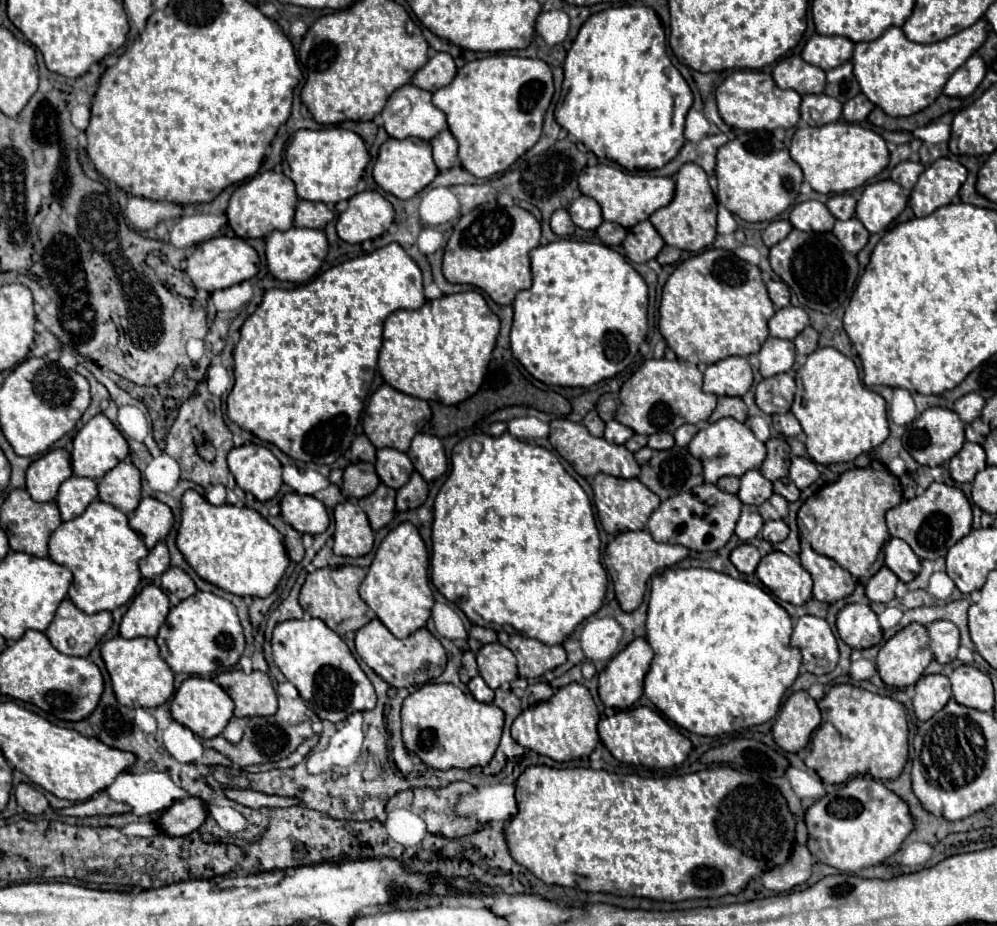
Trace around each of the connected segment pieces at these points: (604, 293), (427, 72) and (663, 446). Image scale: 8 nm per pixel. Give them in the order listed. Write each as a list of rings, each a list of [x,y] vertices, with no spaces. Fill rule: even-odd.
[[[556,240],[546,246],[538,246],[530,252],[532,260],[532,288],[520,290],[513,302],[513,322],[510,331],[510,347],[514,356],[520,360],[520,364],[540,382],[548,386],[570,386],[570,388],[588,388],[592,384],[598,384],[600,380],[612,378],[614,374],[622,372],[638,354],[638,346],[646,340],[648,334],[648,288],[644,278],[626,262],[622,254],[618,254],[611,247],[604,244],[592,244],[592,242],[574,242],[574,240]]]
[[[438,52],[434,58],[428,60],[426,66],[422,66],[414,74],[412,84],[422,90],[436,92],[436,90],[448,86],[454,76],[456,76],[456,64],[454,64],[452,56],[446,52]]]
[[[658,432],[648,436],[648,446],[652,450],[670,450],[674,446],[674,436],[668,432]]]

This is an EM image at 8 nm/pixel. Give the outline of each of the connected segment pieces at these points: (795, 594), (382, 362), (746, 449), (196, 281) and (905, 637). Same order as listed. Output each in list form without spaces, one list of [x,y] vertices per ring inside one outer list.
[[[774,550],[766,554],[756,568],[756,576],[774,596],[794,606],[804,604],[812,596],[810,574],[798,560],[786,556],[784,552]]]
[[[476,290],[428,300],[420,310],[396,310],[384,322],[384,344],[378,358],[378,370],[390,386],[404,394],[442,404],[458,404],[474,396],[482,386],[498,332],[500,318],[488,308],[486,300]]]
[[[722,418],[714,424],[702,428],[688,444],[688,452],[702,462],[704,480],[708,484],[716,484],[722,476],[738,476],[740,478],[748,470],[758,470],[766,458],[764,442],[760,442],[746,424],[742,424],[734,418]]]
[[[218,236],[218,238],[206,240],[196,246],[194,254],[188,258],[186,274],[190,276],[190,280],[196,288],[214,292],[214,290],[222,290],[222,288],[228,288],[228,286],[254,278],[258,274],[258,266],[256,266],[258,262],[260,262],[260,258],[258,258],[256,250],[246,240],[242,240],[238,236],[234,236],[234,238]]]
[[[910,624],[894,634],[878,652],[876,668],[888,686],[912,686],[932,660],[928,630],[922,624]]]

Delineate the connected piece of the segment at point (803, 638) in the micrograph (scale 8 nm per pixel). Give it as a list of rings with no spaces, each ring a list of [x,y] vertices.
[[[802,616],[794,622],[792,646],[800,648],[802,664],[812,674],[828,674],[836,668],[840,652],[828,622],[818,616]]]

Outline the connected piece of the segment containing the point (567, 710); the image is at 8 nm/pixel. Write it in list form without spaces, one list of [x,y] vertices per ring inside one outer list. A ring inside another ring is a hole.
[[[572,682],[560,688],[550,700],[534,704],[528,710],[524,710],[512,724],[512,738],[520,746],[542,756],[548,756],[556,762],[570,762],[582,756],[590,756],[592,750],[596,748],[600,740],[596,730],[598,718],[600,714],[588,688],[584,688],[578,682]]]

